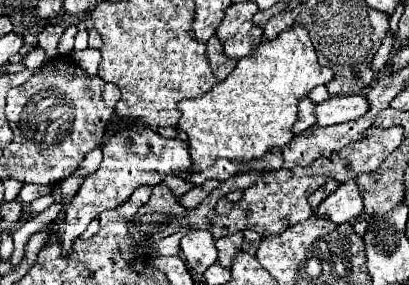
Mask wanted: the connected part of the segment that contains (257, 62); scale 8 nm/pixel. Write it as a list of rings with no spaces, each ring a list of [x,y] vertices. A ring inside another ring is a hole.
[[[301,24],[283,30],[275,40],[261,42],[259,48],[251,56],[241,58],[235,70],[211,92],[179,104],[179,128],[189,136],[193,170],[203,170],[217,158],[237,162],[255,160],[263,156],[267,148],[289,144],[293,136],[291,126],[297,120],[297,102],[307,96],[313,86],[327,84],[333,78],[333,70],[317,62],[315,48]]]

